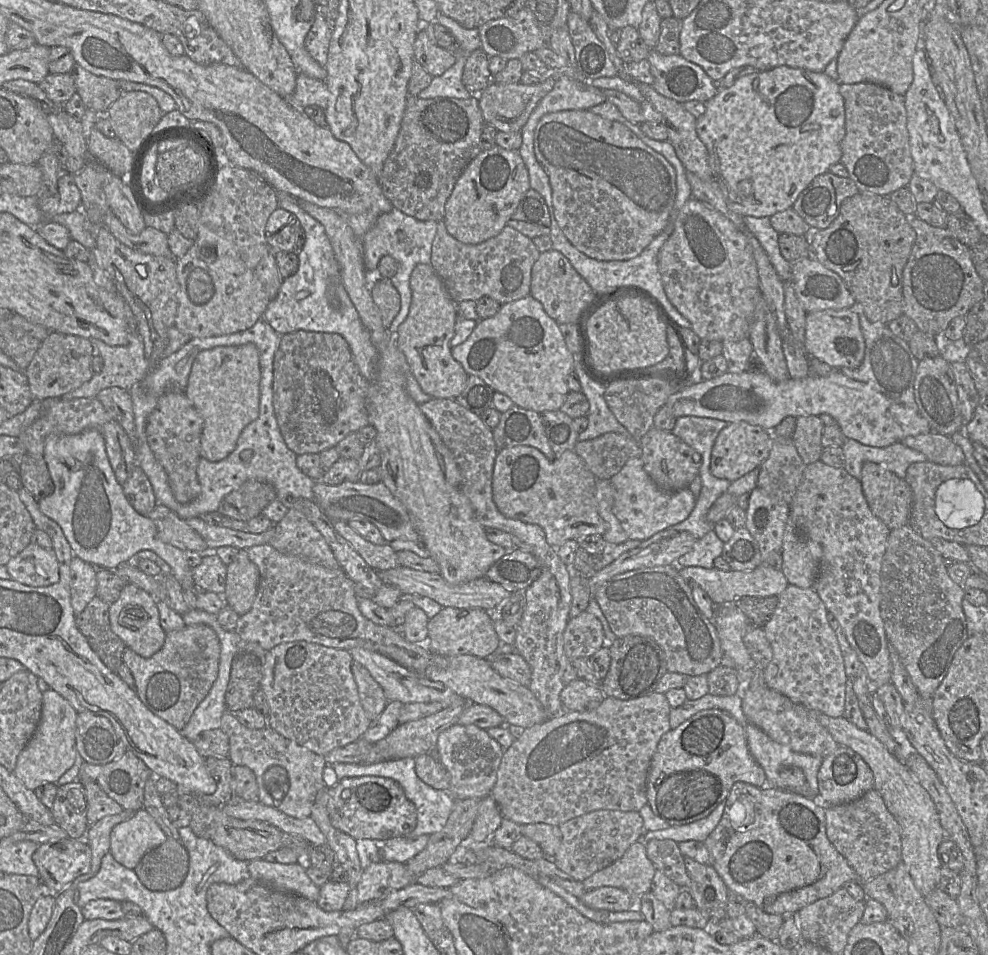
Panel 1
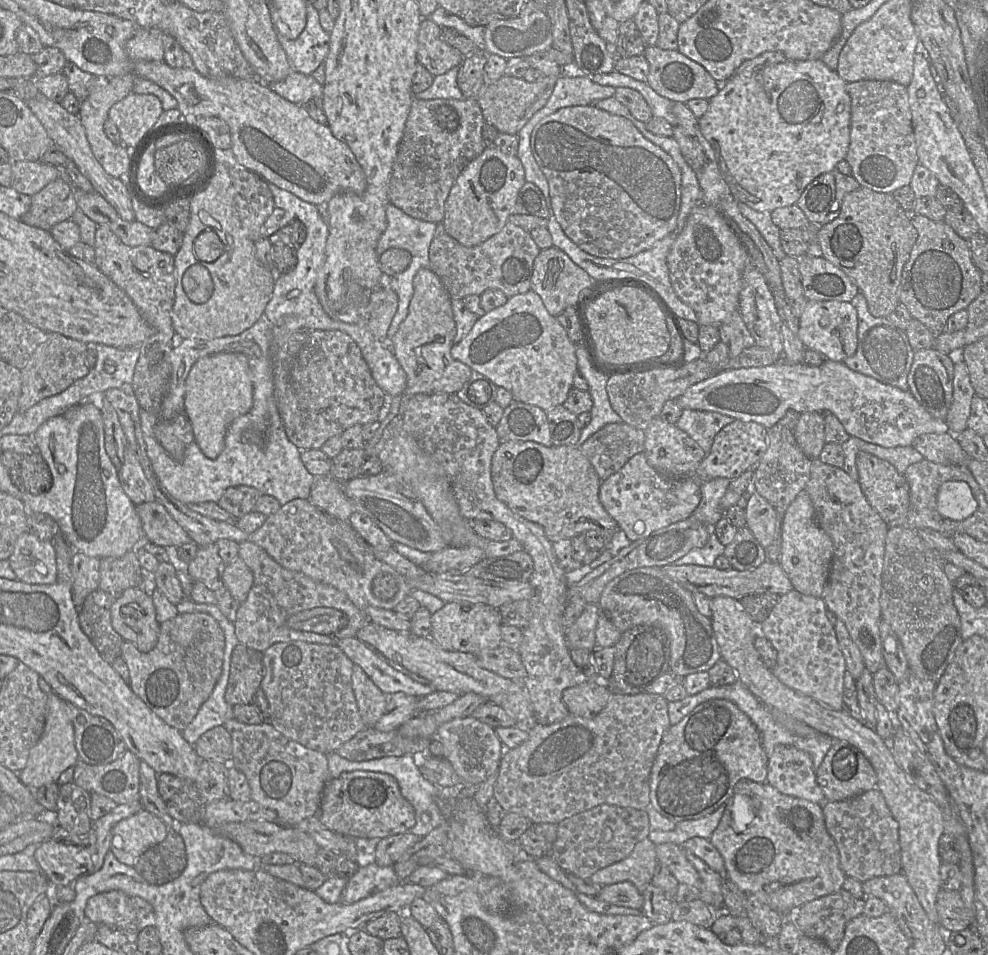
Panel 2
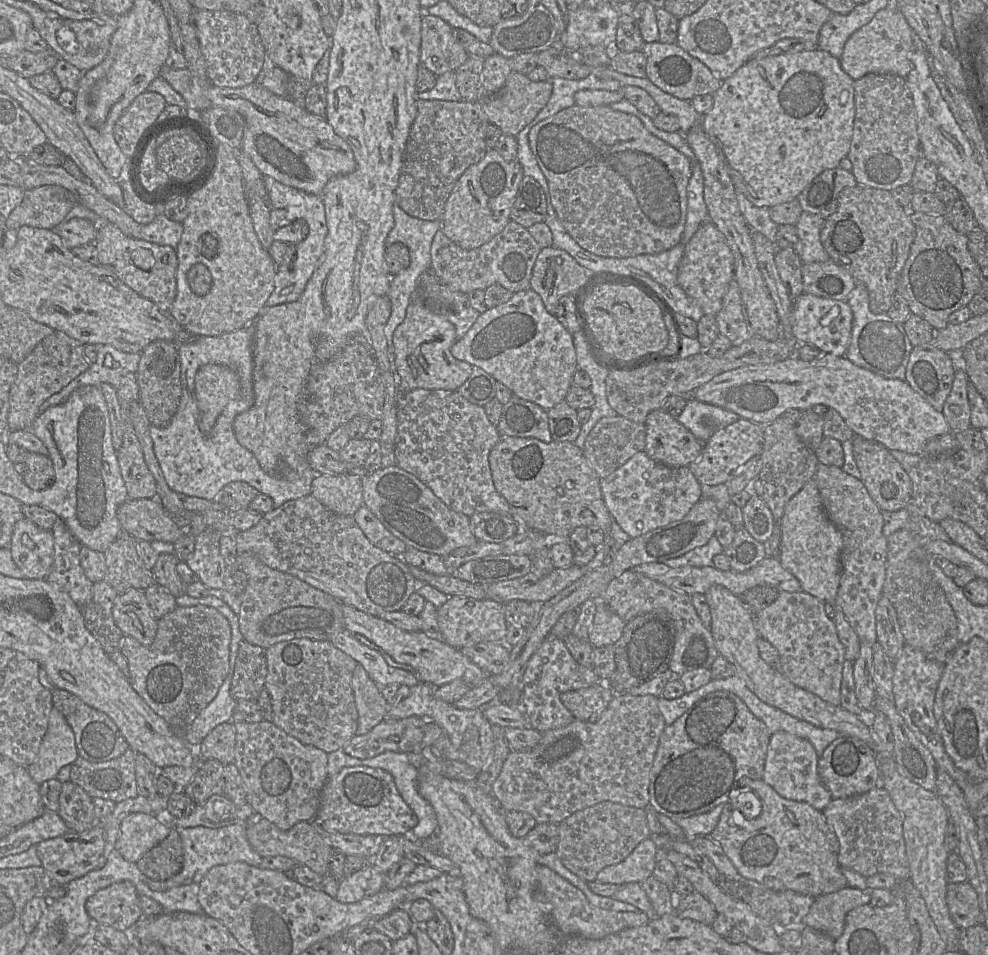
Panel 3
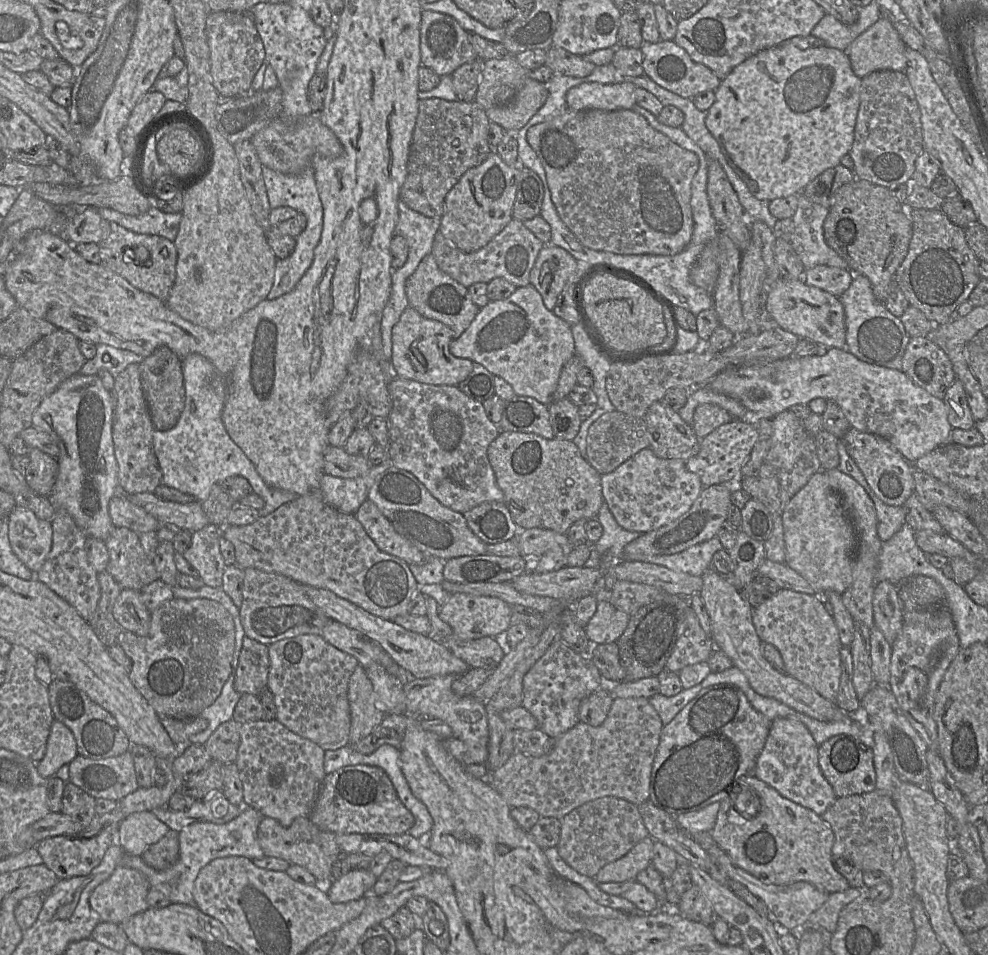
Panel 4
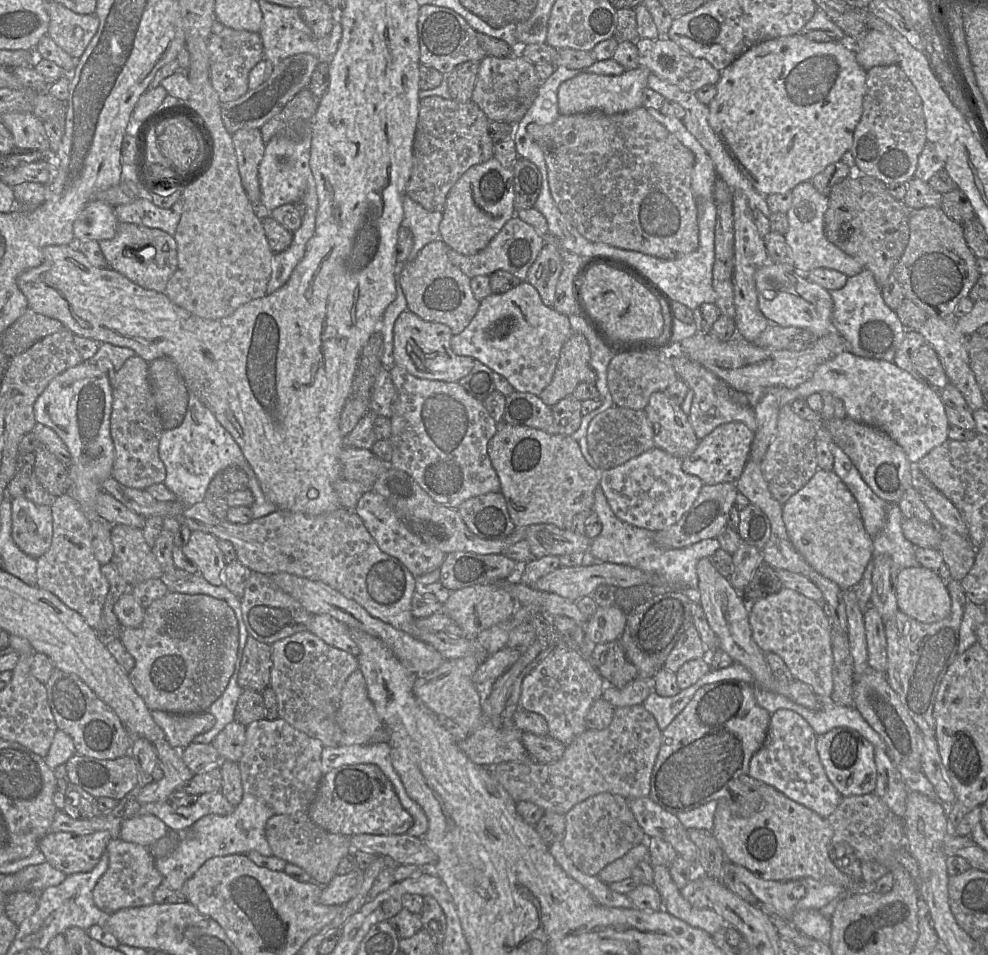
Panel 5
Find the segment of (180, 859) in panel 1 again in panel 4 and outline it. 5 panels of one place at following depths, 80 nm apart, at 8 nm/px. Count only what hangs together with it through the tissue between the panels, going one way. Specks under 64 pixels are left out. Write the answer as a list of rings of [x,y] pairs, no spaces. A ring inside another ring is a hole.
[[[169,830],[158,842],[150,845],[141,856],[153,869],[161,871],[172,867],[180,856],[179,832]]]

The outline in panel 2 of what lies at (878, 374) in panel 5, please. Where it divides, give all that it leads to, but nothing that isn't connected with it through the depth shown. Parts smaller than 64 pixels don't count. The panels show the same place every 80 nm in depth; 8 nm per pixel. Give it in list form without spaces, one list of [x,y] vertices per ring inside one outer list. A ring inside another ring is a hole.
[[[828,359],[819,366],[781,360],[764,367],[716,372],[711,377],[688,387],[676,399],[682,409],[718,412],[745,422],[756,422],[766,429],[775,425],[787,411],[799,413],[830,411],[838,418],[850,436],[886,448],[911,446],[914,439],[923,434],[950,432],[946,422],[930,415],[909,390],[904,391],[884,384],[870,376],[851,370],[843,362]]]

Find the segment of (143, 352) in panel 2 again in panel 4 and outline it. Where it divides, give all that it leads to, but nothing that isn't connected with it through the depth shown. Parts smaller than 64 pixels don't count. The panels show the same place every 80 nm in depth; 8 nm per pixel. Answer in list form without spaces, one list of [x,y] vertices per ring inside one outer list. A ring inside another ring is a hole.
[[[110,222],[109,227],[109,235],[98,244],[102,261],[101,264],[122,276],[135,288],[152,294],[158,299],[167,302],[176,278],[178,252],[175,243],[158,235],[135,233],[133,231],[127,230],[115,222]],[[160,346],[153,353],[143,358],[140,363],[142,387],[156,430],[169,431],[178,422],[185,407],[185,387],[182,359],[170,348]]]

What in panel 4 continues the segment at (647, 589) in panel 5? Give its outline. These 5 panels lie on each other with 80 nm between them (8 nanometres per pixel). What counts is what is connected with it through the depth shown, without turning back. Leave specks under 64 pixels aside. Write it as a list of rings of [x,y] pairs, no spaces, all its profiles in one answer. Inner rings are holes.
[[[605,501],[601,505],[597,519],[603,527],[603,534],[596,543],[590,545],[601,556],[610,553],[614,558],[622,559],[625,546],[641,534],[622,528],[615,520]],[[713,538],[670,555],[655,555],[646,558],[646,562],[664,566],[676,572],[701,576],[711,567],[713,554],[723,549],[719,539]]]

